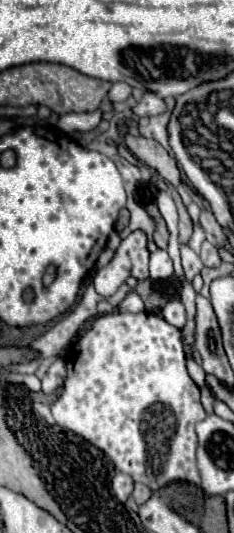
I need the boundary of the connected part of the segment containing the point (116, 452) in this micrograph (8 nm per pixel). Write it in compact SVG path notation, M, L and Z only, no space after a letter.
M147 311L107 313L97 317L93 327L71 347L65 363L67 377L63 393L51 405L53 417L61 427L81 435L85 441L105 451L113 459L117 471L127 473L133 479L185 479L195 485L201 483L201 475L195 465L195 425L205 419L207 413L199 399L199 387L187 373L181 331L177 327Z

